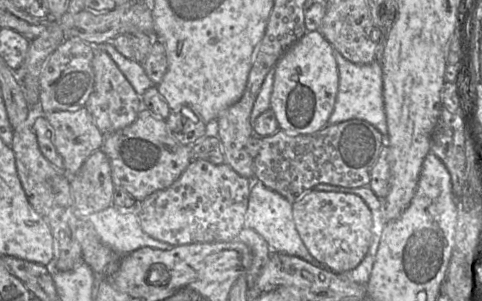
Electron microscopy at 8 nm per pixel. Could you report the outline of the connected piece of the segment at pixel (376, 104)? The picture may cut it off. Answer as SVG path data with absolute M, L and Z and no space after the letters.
M334 49L339 71L339 89L333 112L328 125L334 125L352 119L364 120L377 128L384 137L388 135L387 116L383 97L383 69L378 60L369 64L355 64Z

